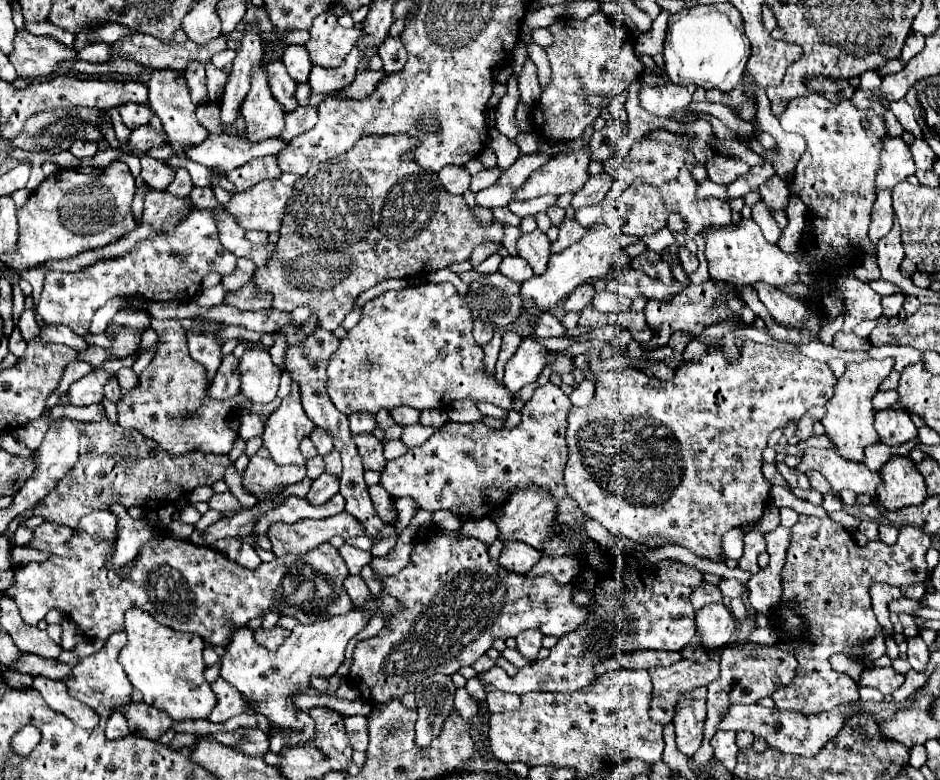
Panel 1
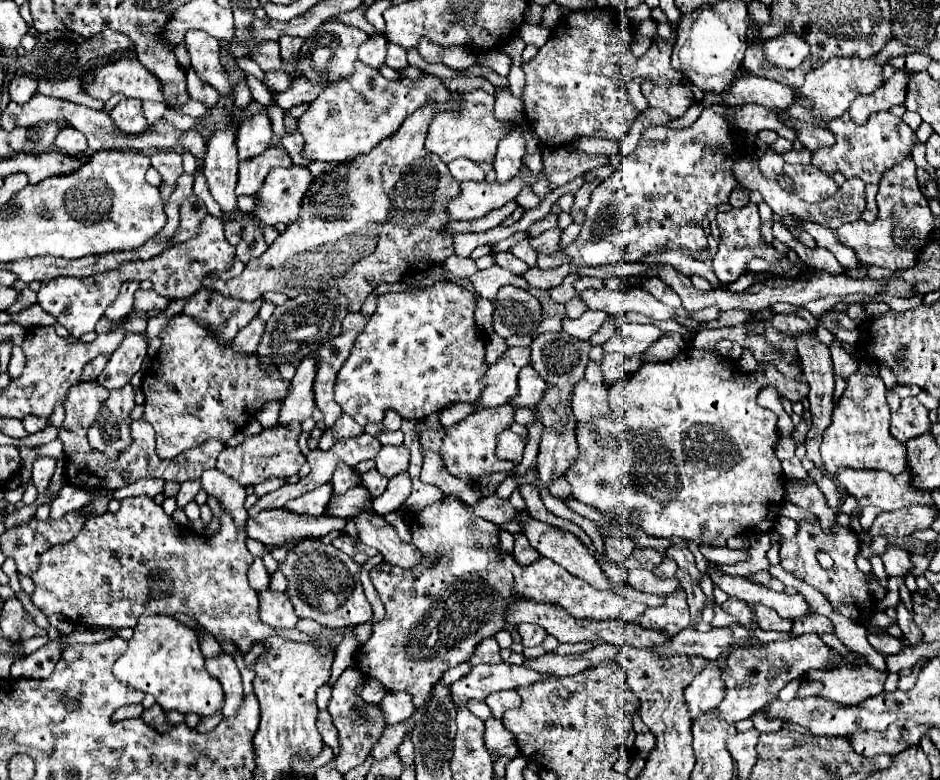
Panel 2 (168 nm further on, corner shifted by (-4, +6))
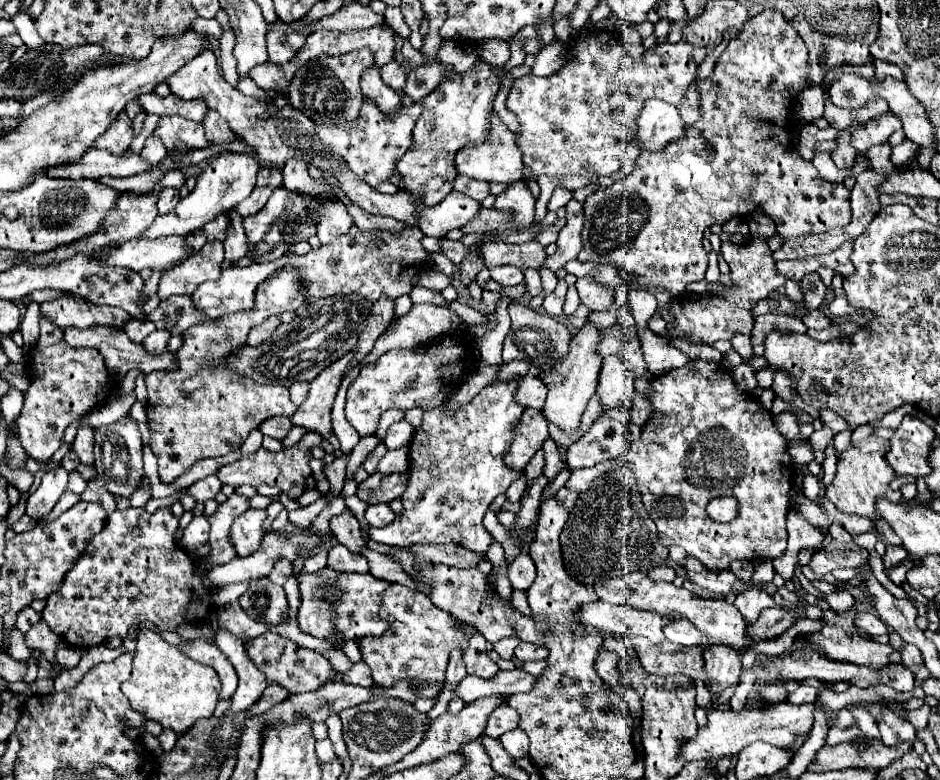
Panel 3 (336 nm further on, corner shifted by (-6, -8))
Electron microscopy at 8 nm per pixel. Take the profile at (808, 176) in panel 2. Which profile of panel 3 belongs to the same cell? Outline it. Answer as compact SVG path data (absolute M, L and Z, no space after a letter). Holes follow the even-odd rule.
M762 10L746 20L744 28L718 58L714 72L708 78L700 78L700 118L686 126L684 138L670 142L660 152L640 154L632 174L604 190L596 190L582 202L584 248L578 258L626 270L634 284L660 286L678 296L686 290L686 284L704 280L708 254L702 236L714 220L730 222L752 212L764 212L776 222L778 234L784 240L850 224L850 190L842 182L824 180L814 164L806 162L794 148L796 123L792 126L790 113L800 90L808 86L808 68L804 40L778 10Z

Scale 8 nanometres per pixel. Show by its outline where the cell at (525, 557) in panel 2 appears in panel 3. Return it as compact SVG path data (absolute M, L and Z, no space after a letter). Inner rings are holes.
M522 552L520 556L514 558L514 562L508 568L508 580L514 590L528 590L528 586L536 578L536 568L528 552Z

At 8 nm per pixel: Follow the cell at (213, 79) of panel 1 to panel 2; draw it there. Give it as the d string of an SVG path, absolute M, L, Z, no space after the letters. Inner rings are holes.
M194 99L189 100L184 106L178 106L174 109L181 114L194 116L196 118L202 117L207 112L205 104Z

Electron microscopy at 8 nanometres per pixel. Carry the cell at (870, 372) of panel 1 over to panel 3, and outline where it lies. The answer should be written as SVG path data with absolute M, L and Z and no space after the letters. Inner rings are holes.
M868 436L858 446L850 446L842 454L842 458L838 462L836 478L834 478L832 486L826 490L826 498L836 506L836 510L840 510L844 514L856 514L856 516L876 522L876 520L880 520L880 516L876 514L876 502L880 498L888 498L890 502L902 500L902 494L890 490L890 486L888 486L890 480L896 478L896 472L888 466L886 454L888 454L888 440L876 438L876 436Z

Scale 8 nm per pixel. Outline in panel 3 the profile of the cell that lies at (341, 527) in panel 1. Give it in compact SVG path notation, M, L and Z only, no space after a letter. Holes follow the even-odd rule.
M248 508L230 528L230 542L238 556L250 556L258 550L260 540L264 536L262 524L266 520L266 510Z

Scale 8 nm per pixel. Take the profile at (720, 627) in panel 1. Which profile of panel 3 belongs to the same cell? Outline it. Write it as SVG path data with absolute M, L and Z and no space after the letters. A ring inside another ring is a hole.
M748 588L746 592L740 592L734 606L740 610L740 614L754 624L758 620L758 614L764 608L772 608L774 606L774 598L764 590L764 588Z

